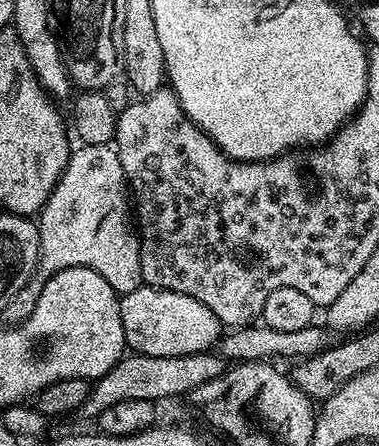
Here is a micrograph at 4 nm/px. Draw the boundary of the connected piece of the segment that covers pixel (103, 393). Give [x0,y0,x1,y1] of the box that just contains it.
[81,352,225,419]

